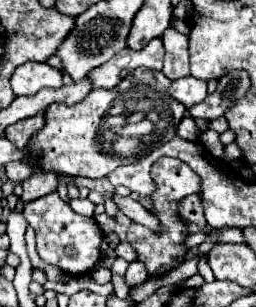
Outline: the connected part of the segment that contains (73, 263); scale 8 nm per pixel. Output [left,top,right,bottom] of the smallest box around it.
[23,193,101,275]

